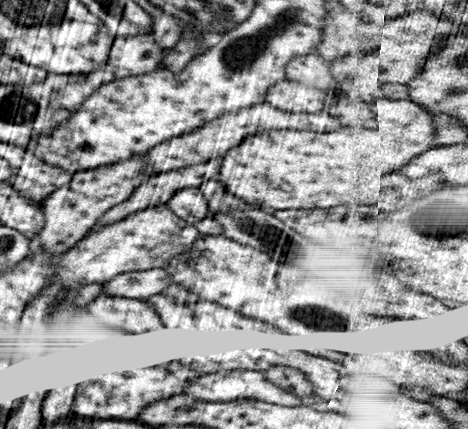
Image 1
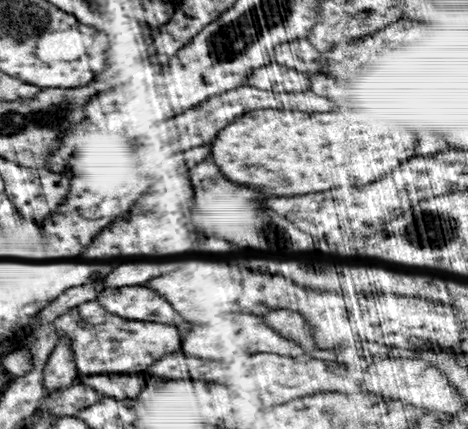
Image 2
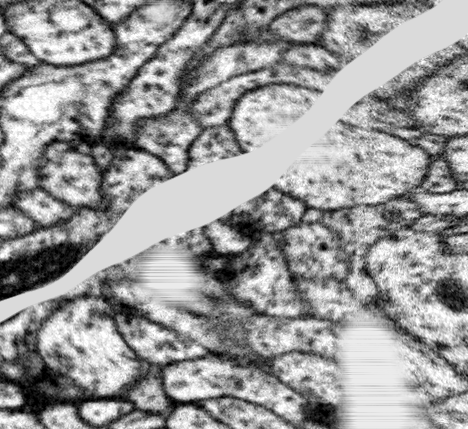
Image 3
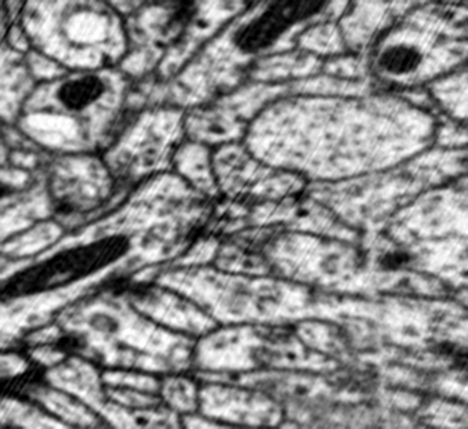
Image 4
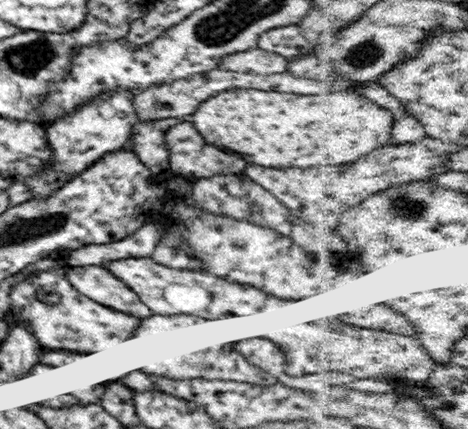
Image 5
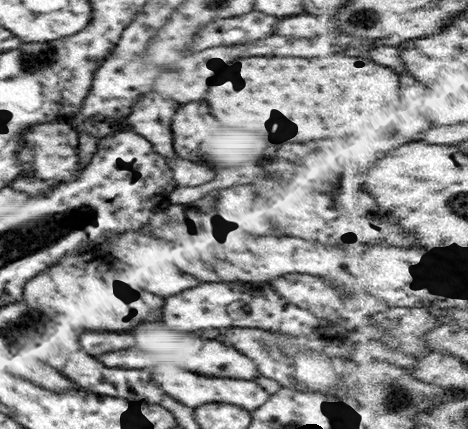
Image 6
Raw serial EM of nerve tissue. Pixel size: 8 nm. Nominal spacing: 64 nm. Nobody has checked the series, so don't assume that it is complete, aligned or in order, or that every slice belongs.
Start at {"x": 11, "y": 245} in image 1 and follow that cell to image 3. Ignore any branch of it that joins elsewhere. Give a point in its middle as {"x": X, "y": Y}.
{"x": 9, "y": 223}

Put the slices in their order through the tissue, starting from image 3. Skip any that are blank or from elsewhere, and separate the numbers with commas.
3, 6, 4, 5, 2, 1

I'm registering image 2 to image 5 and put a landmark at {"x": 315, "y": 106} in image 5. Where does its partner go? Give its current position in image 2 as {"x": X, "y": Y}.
{"x": 335, "y": 125}

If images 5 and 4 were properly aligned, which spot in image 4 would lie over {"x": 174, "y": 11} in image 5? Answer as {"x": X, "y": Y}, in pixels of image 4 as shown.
{"x": 205, "y": 24}

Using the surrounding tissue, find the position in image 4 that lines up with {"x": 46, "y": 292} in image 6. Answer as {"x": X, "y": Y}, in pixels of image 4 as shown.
{"x": 74, "y": 319}

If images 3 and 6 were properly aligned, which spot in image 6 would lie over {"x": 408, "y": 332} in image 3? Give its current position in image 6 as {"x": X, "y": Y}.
{"x": 413, "y": 242}

